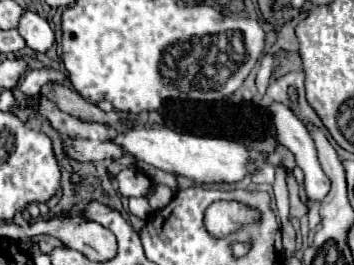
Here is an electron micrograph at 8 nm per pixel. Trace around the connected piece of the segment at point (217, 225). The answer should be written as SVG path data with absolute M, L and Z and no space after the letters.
M215 202L207 208L205 226L213 236L227 236L235 232L241 224L253 222L259 218L259 212L245 208L239 202Z

